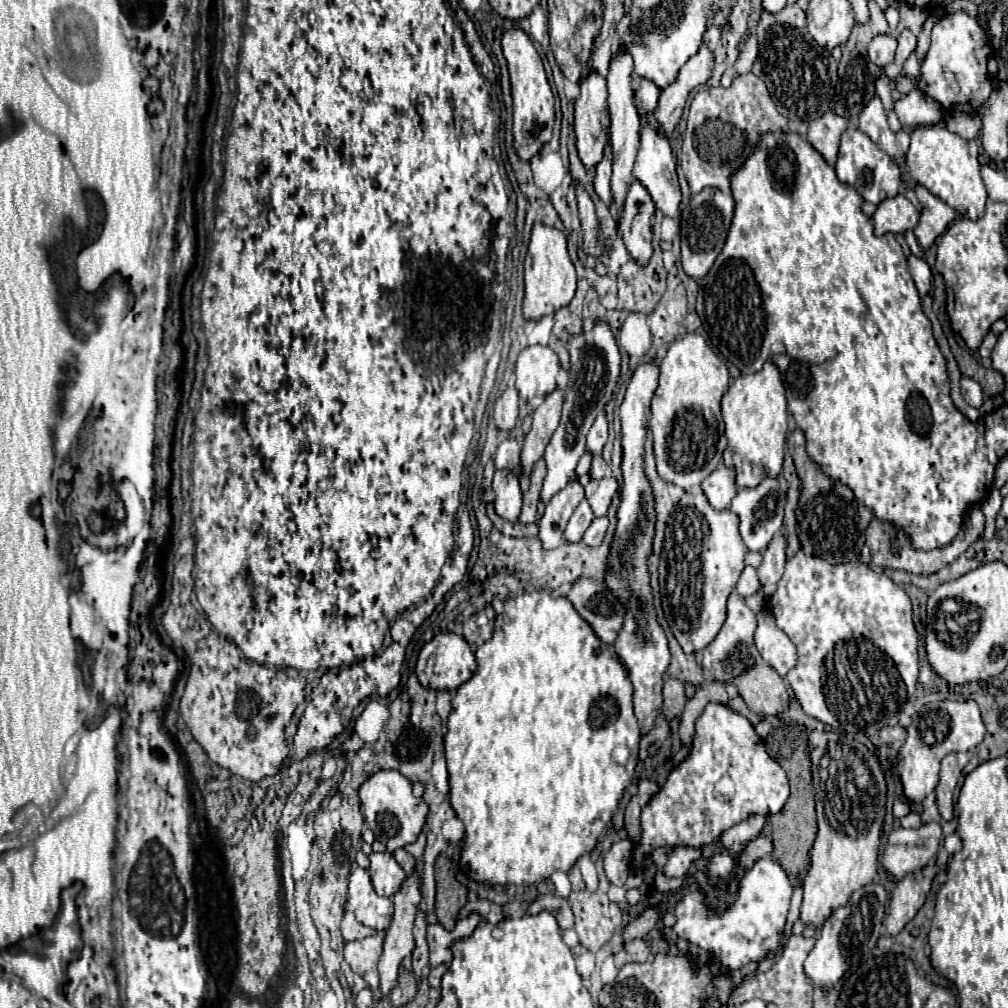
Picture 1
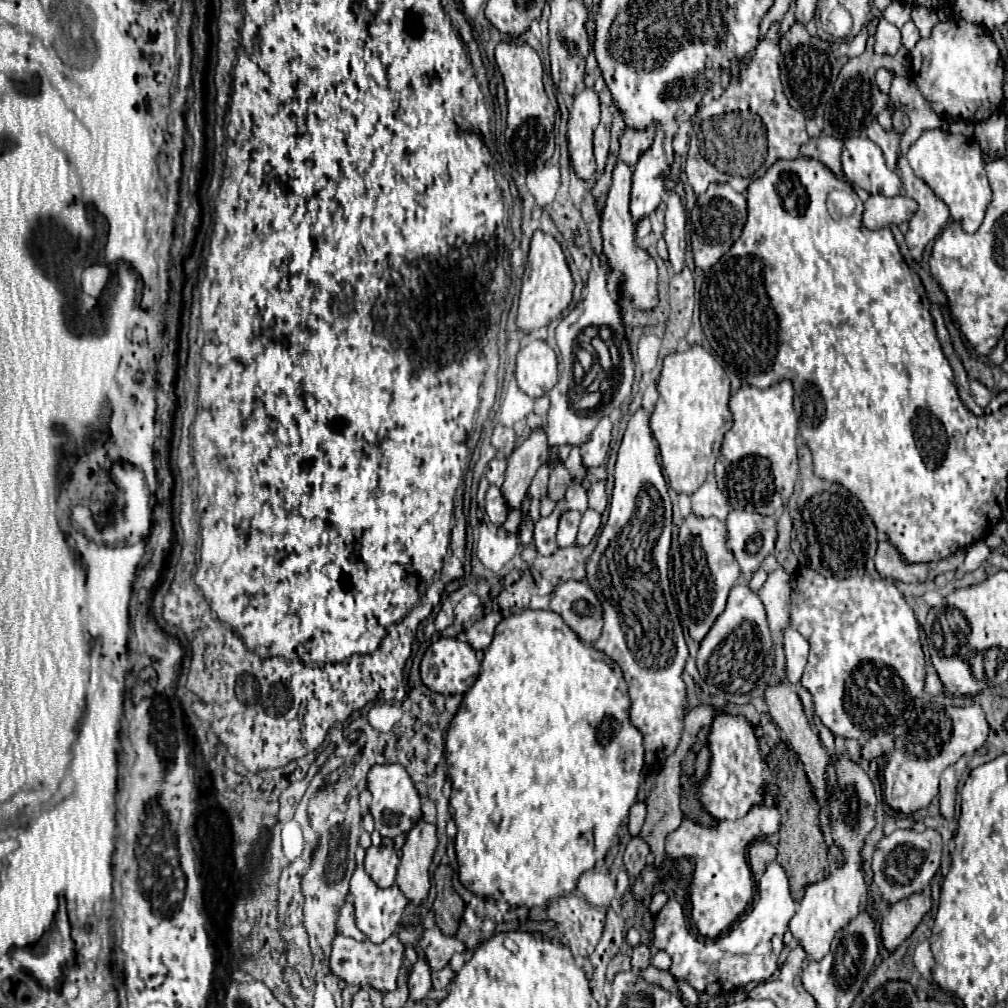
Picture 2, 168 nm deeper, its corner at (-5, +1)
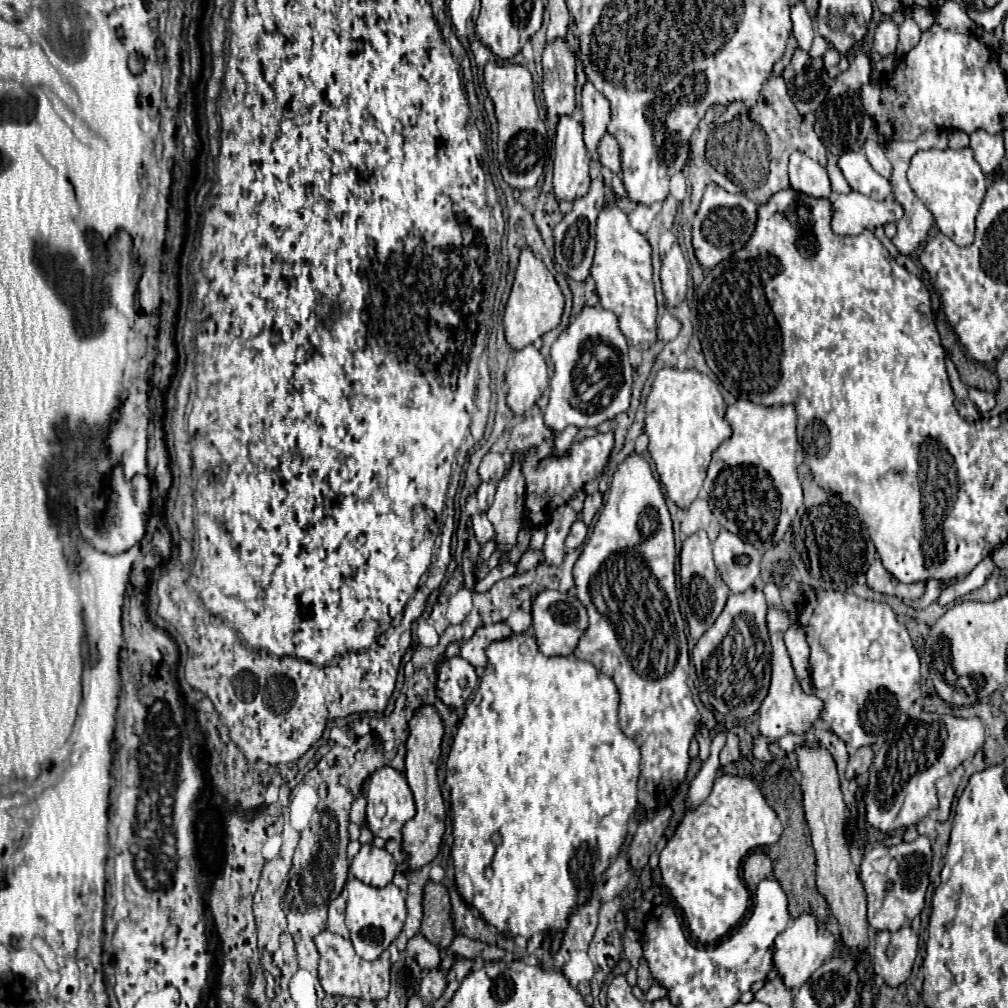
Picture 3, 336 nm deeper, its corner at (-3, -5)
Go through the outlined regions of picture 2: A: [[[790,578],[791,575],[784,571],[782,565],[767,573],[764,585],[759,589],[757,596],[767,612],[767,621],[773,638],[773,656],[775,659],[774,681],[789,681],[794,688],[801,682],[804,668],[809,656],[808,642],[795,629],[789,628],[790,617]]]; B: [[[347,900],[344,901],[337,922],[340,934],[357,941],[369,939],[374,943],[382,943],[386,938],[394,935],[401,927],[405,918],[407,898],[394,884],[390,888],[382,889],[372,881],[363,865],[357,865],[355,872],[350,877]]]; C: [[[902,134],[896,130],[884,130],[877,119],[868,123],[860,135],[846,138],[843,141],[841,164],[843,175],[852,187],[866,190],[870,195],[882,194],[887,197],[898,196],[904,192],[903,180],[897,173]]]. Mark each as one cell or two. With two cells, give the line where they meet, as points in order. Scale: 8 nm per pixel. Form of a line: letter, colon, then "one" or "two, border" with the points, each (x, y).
A: two, border (788, 628), (782, 632), (781, 643), (785, 678)
B: two, border (347, 897), (353, 906), (355, 925), (367, 938)
C: two, border (864, 132), (881, 149), (885, 163), (892, 170), (896, 171)

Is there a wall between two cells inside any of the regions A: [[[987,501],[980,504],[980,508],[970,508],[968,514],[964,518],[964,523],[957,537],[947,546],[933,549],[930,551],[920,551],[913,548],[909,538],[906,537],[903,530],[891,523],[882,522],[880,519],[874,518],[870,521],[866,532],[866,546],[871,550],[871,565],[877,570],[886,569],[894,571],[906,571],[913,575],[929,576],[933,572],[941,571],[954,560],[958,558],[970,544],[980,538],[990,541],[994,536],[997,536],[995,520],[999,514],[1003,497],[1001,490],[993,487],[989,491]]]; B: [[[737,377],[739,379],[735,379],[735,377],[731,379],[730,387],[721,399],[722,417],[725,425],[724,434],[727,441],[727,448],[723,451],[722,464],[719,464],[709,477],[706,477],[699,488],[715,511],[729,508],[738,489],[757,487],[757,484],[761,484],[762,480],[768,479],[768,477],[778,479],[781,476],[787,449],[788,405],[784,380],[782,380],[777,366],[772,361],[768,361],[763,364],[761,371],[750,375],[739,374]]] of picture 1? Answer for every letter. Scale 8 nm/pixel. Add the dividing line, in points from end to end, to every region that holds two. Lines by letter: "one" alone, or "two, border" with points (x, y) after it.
A: two, border (980, 508), (985, 518), (981, 537)
B: two, border (722, 464), (734, 471), (734, 484), (738, 488)

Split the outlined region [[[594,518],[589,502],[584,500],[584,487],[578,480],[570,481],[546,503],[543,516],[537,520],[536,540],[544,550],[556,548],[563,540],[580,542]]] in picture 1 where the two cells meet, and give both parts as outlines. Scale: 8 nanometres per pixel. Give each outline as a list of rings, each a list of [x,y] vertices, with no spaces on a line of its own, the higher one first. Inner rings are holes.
[[[576,480],[570,481],[546,503],[543,516],[537,520],[536,540],[540,541],[542,549],[551,550],[563,542],[565,526],[582,500],[584,487]]]
[[[582,500],[565,526],[563,540],[570,541],[571,543],[580,542],[585,530],[589,528],[594,518],[595,514],[593,514],[589,502]]]

